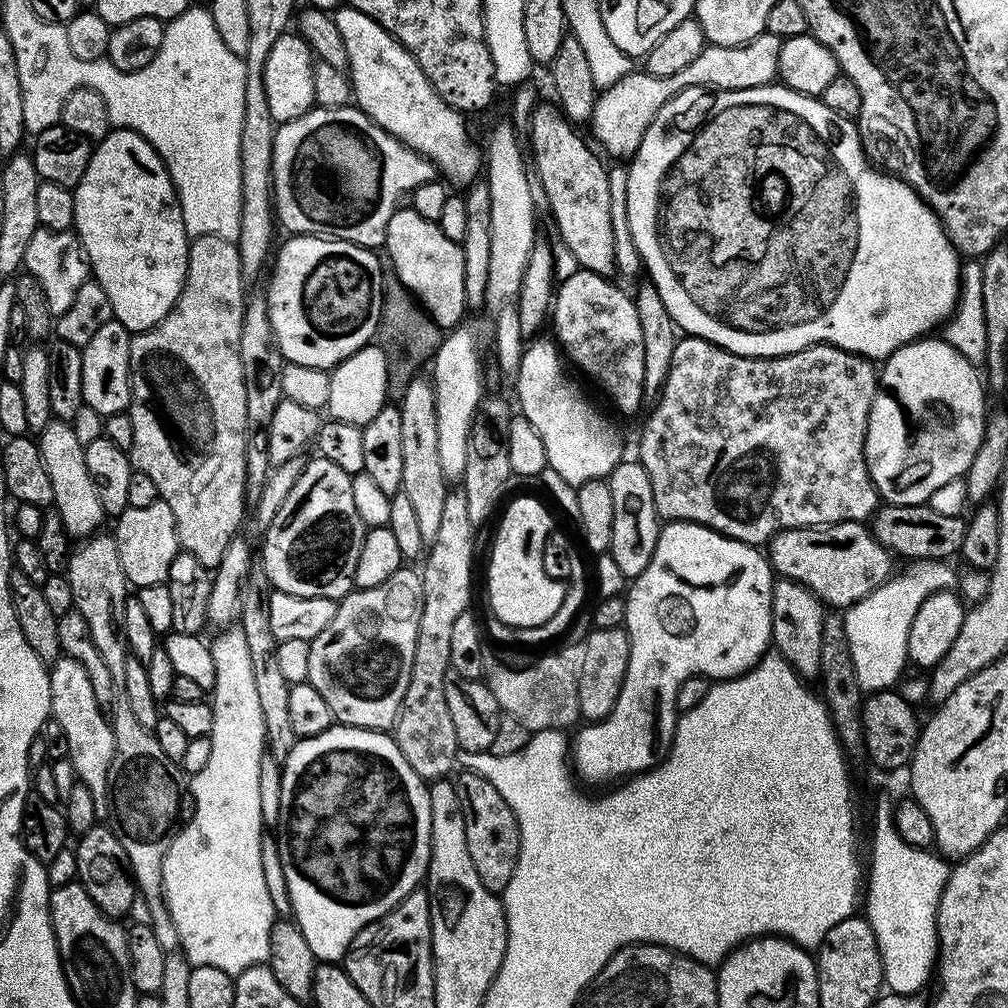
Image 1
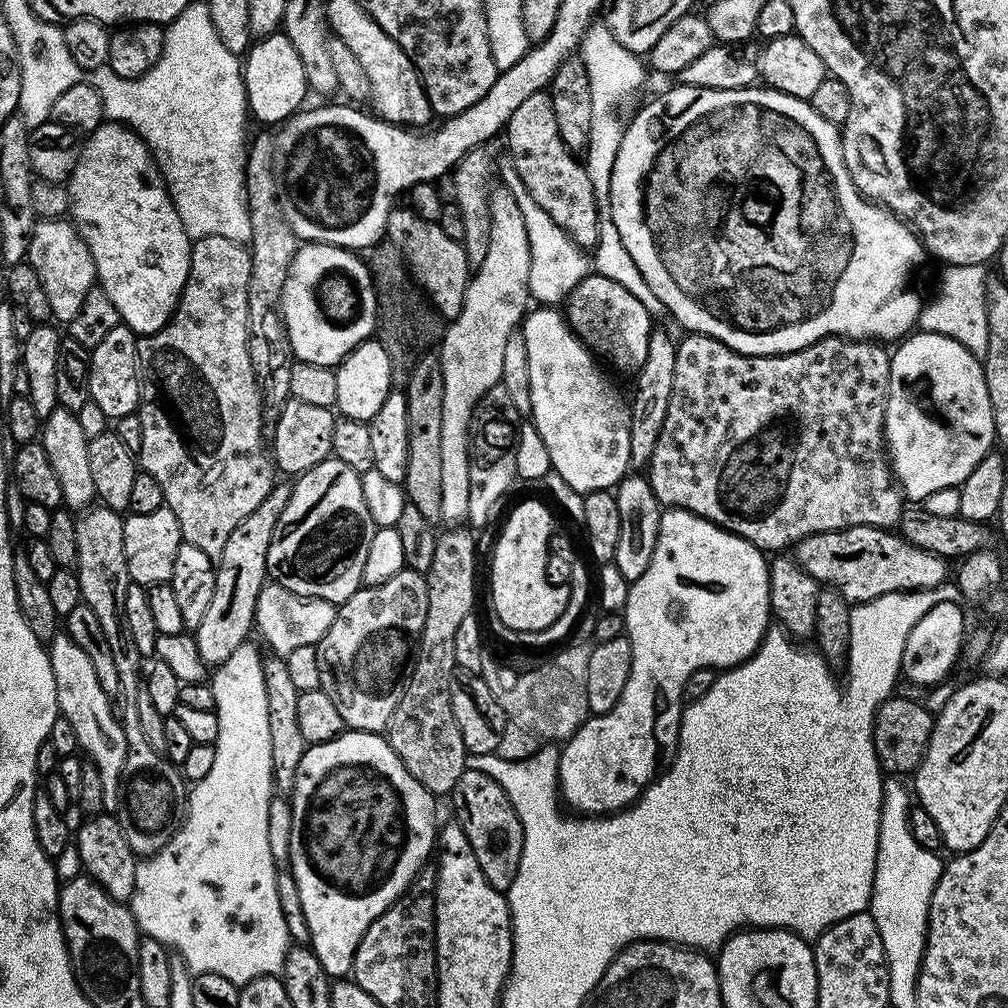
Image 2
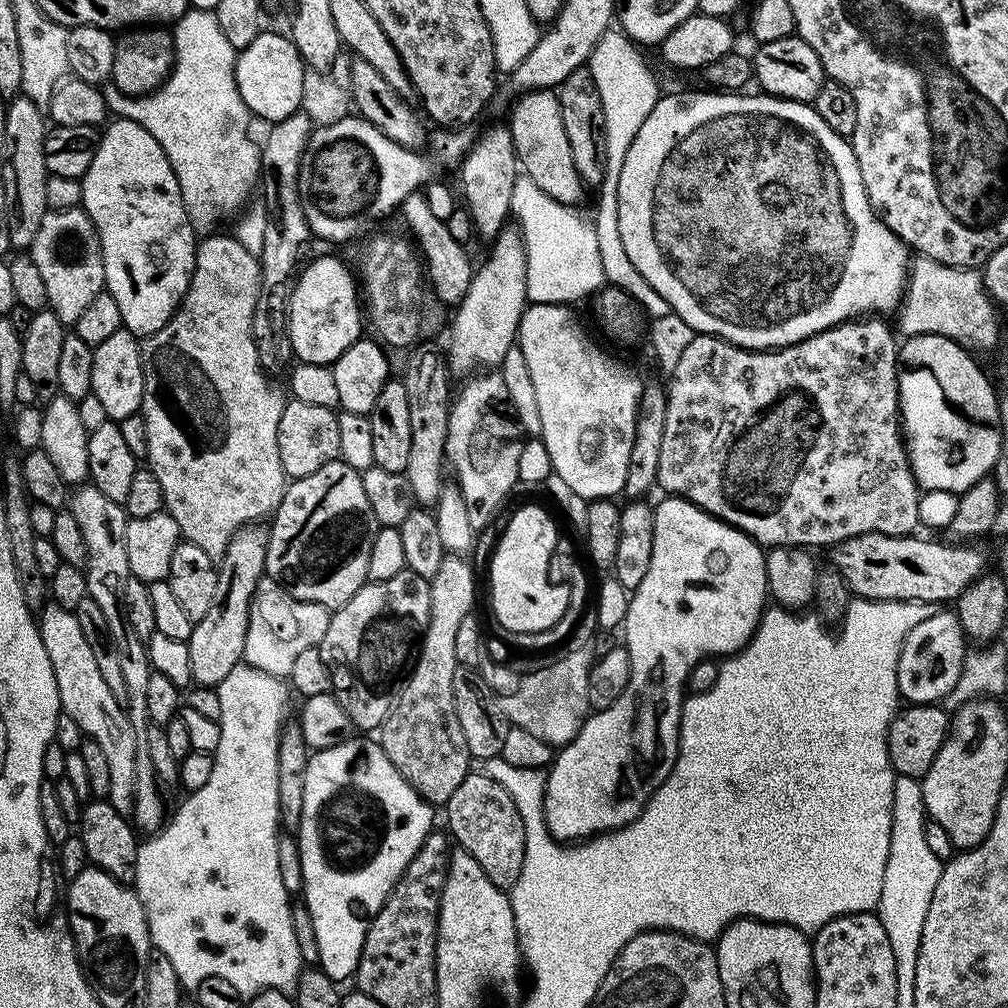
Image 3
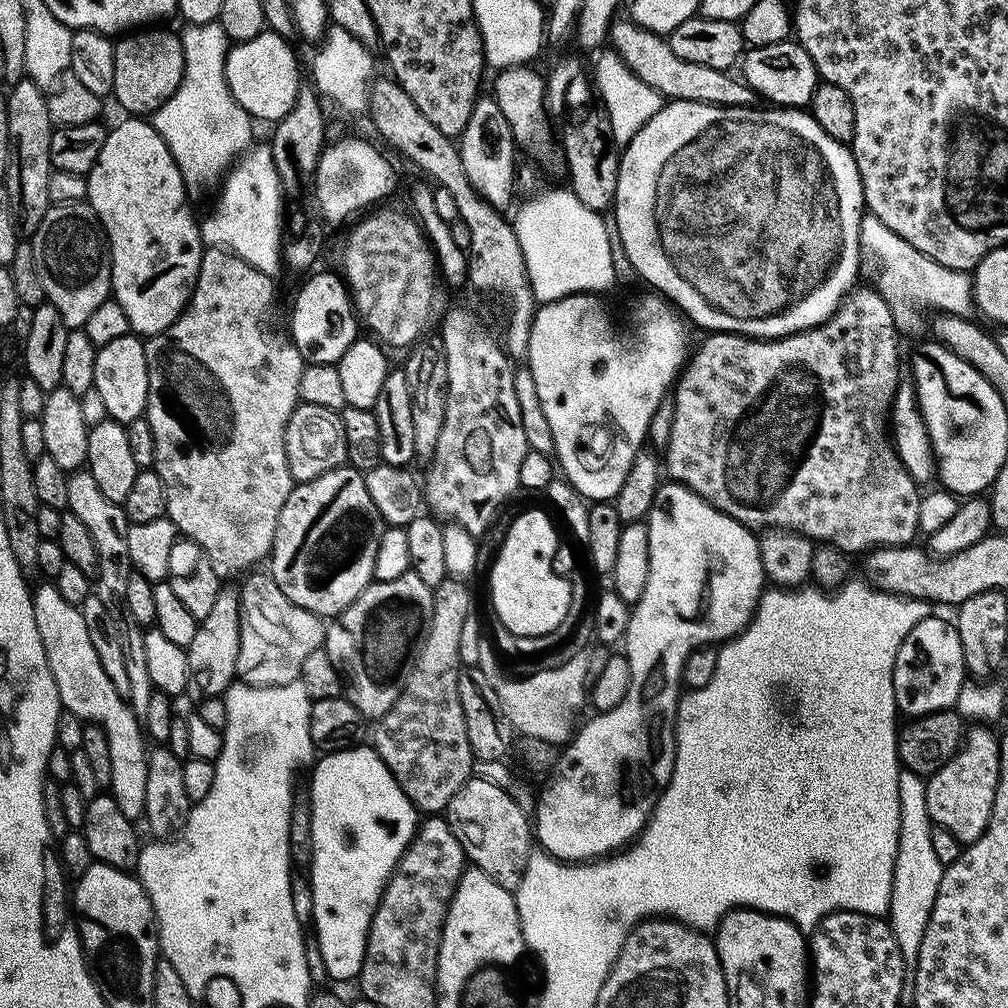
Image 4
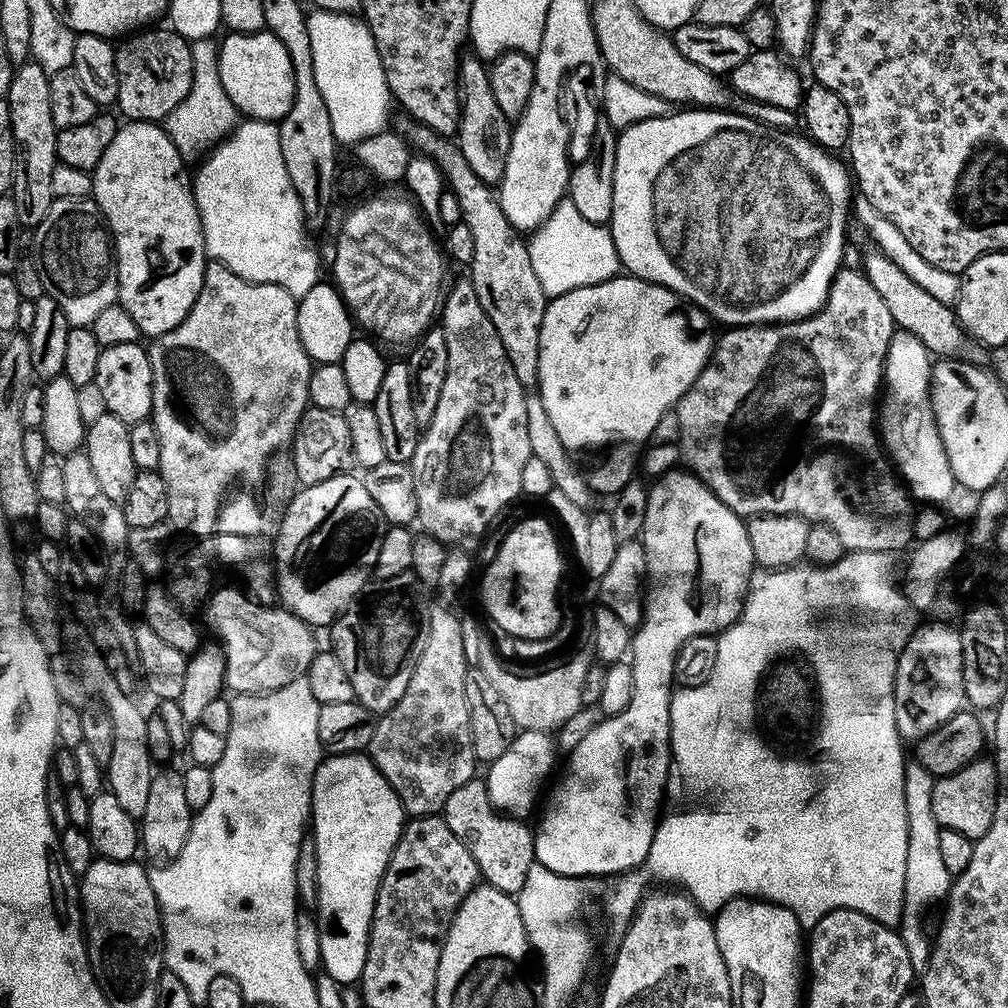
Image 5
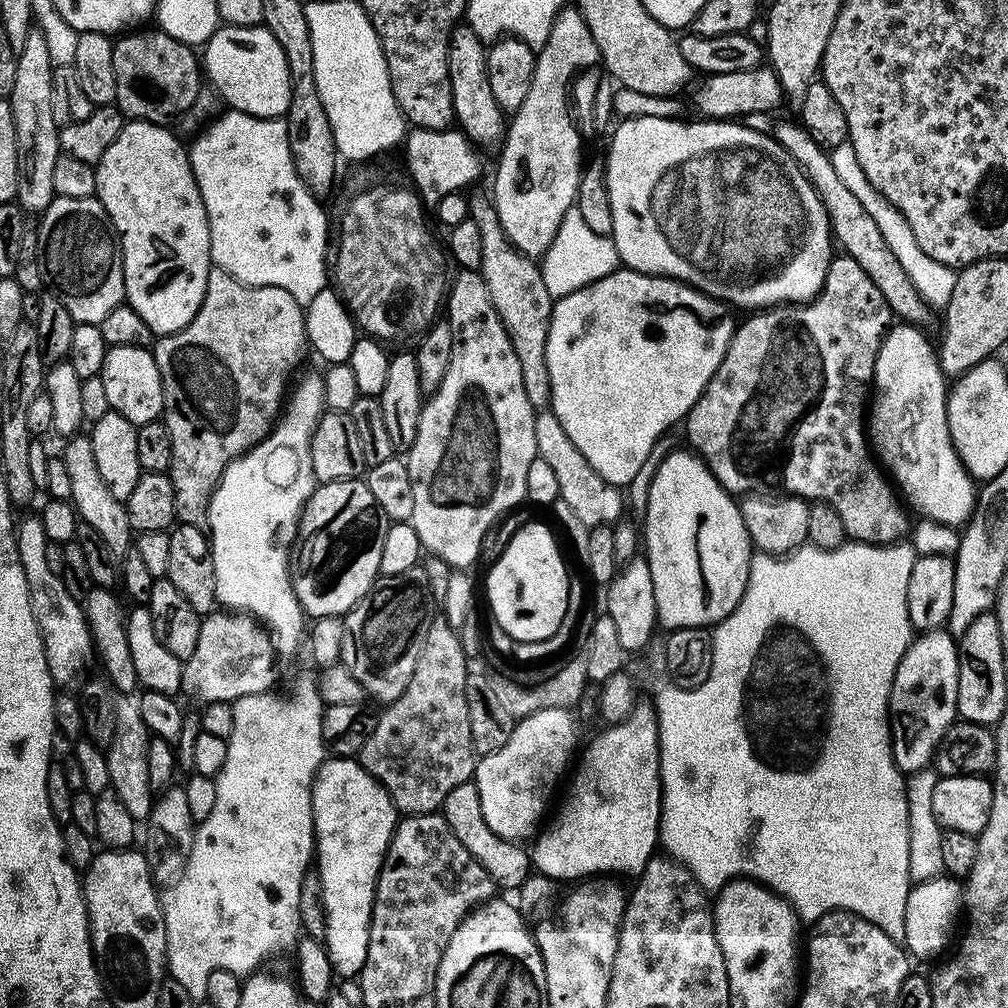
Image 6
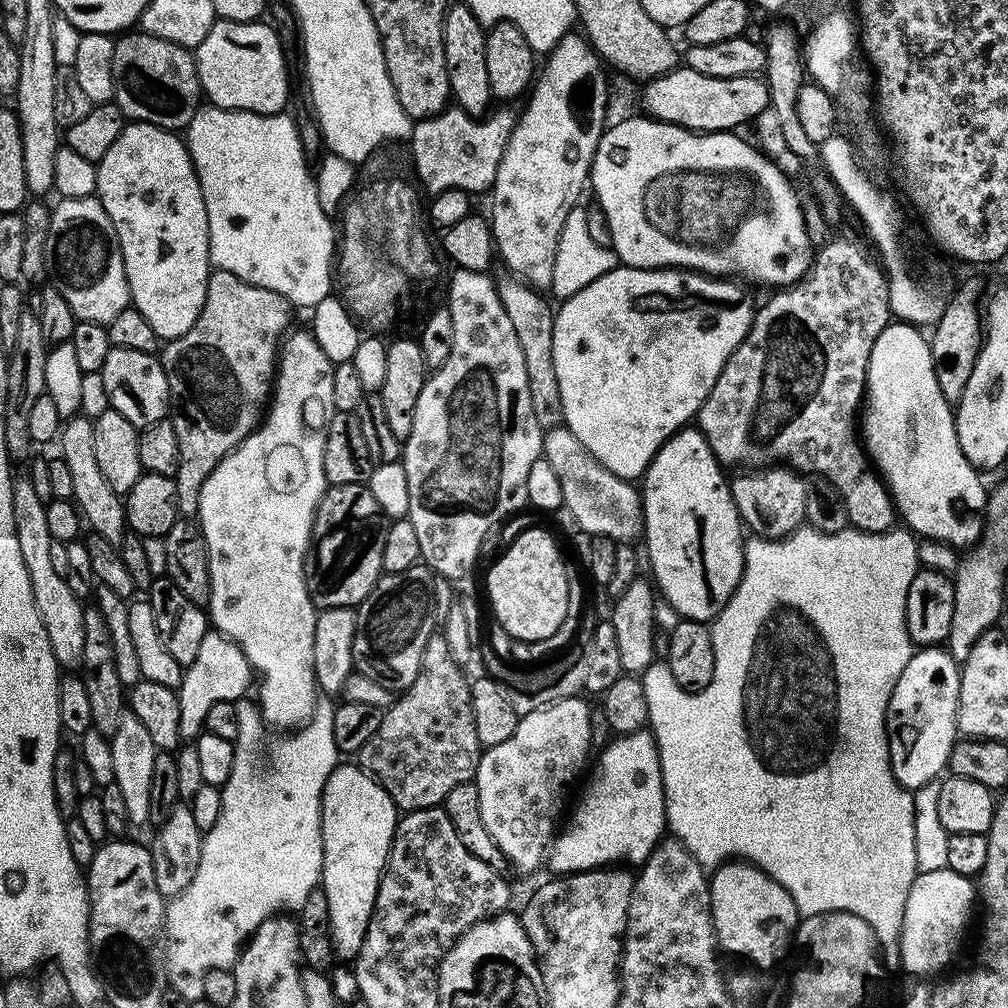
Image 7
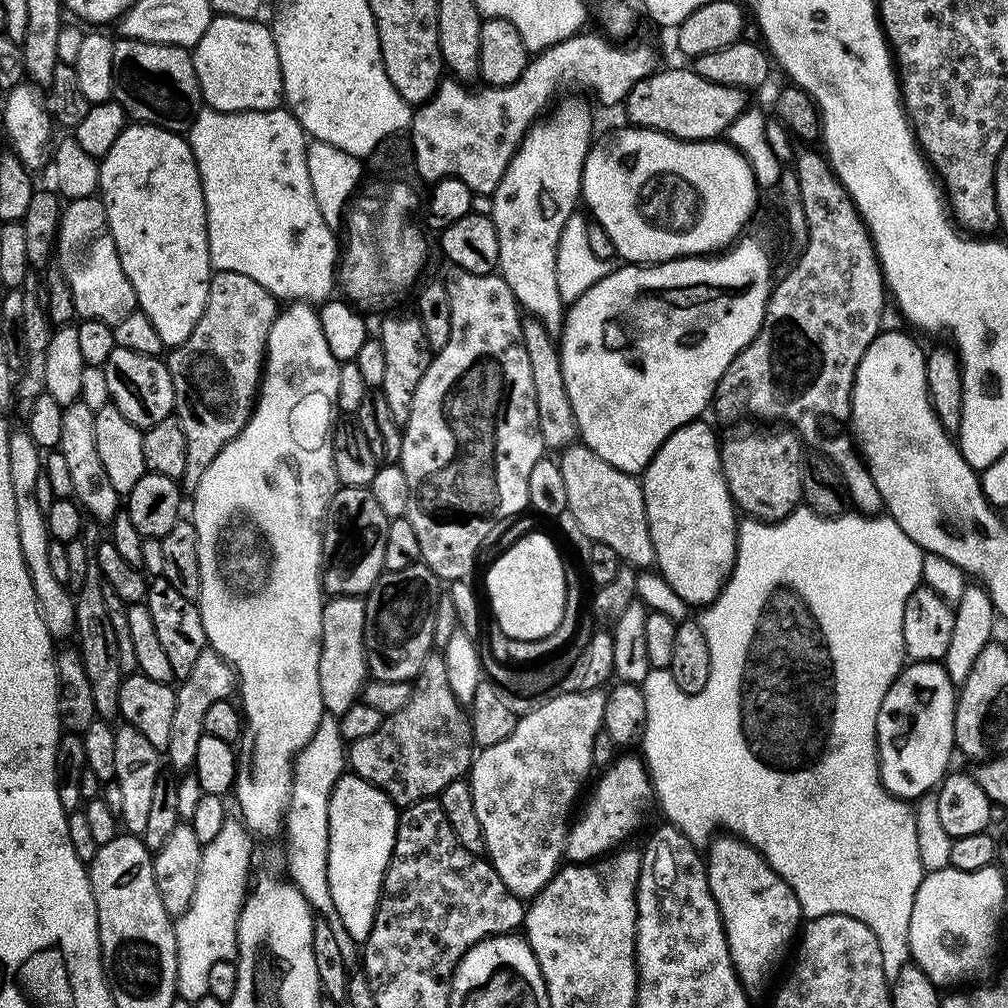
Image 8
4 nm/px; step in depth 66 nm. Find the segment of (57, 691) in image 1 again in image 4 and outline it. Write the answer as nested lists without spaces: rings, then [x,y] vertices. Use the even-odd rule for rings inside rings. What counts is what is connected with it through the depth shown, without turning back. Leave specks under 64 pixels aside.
[[[40,582],[44,584],[35,585],[32,592],[32,605],[34,606],[34,622],[38,622],[38,638],[42,638],[42,650],[46,650],[46,662],[50,666],[50,674],[54,674],[54,682],[56,689],[60,695],[60,703],[63,711],[78,714],[78,718],[90,724],[96,724],[106,734],[106,742],[110,746],[110,774],[112,775],[112,783],[110,785],[110,795],[116,800],[118,807],[122,810],[122,814],[133,822],[139,821],[144,814],[146,806],[146,770],[148,769],[149,745],[146,743],[146,733],[142,727],[142,721],[132,713],[132,706],[127,700],[123,700],[118,694],[118,690],[114,690],[114,682],[110,682],[110,678],[106,678],[106,670],[102,670],[102,662],[98,662],[98,653],[94,650],[94,645],[90,642],[90,634],[86,630],[86,622],[82,619],[79,607],[70,602],[66,602],[66,598],[62,598],[62,594],[58,594],[55,583]]]

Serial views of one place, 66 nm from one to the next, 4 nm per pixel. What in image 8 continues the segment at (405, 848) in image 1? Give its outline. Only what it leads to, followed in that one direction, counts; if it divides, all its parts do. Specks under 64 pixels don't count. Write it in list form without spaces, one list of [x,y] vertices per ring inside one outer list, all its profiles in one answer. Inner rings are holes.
[[[345,774],[334,786],[330,794],[330,810],[328,811],[328,887],[327,895],[332,895],[332,904],[336,907],[335,919],[340,919],[339,927],[352,940],[363,942],[368,939],[374,926],[376,908],[380,904],[380,893],[384,886],[384,875],[394,850],[396,841],[397,805],[381,788],[363,780],[355,774]]]

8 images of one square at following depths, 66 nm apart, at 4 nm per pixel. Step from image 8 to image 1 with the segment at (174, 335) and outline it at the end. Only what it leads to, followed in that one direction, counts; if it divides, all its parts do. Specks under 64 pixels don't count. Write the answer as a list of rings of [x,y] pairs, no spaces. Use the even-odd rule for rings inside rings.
[[[116,128],[108,133],[107,136],[92,149],[92,157],[86,166],[86,174],[76,183],[72,197],[74,198],[74,231],[80,238],[80,245],[84,248],[84,254],[88,257],[91,275],[96,283],[106,290],[106,298],[110,298],[112,315],[119,320],[122,326],[128,328],[129,333],[147,332],[150,328],[155,328],[163,320],[166,313],[176,305],[176,300],[180,296],[180,291],[184,289],[184,279],[188,273],[188,246],[190,237],[184,228],[184,219],[180,209],[180,200],[176,197],[176,187],[172,185],[170,174],[166,170],[164,160],[142,138],[137,132],[132,132],[129,128]]]

